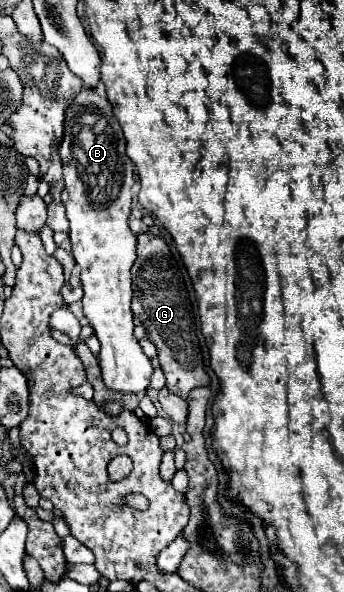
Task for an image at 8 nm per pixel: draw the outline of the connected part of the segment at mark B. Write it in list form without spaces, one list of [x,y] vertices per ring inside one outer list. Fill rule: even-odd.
[[[81,89],[77,99],[69,105],[65,111],[65,135],[59,145],[59,155],[63,159],[63,205],[67,209],[67,219],[71,223],[69,227],[69,239],[73,243],[73,257],[75,263],[81,267],[81,285],[83,285],[83,313],[89,319],[91,327],[95,329],[97,339],[101,341],[101,353],[99,353],[99,365],[103,373],[103,381],[109,389],[123,391],[123,393],[141,393],[149,387],[149,379],[153,373],[151,359],[143,353],[137,337],[133,335],[135,323],[131,313],[131,299],[133,299],[133,287],[131,287],[131,267],[137,257],[137,235],[129,229],[129,215],[131,215],[131,199],[133,199],[133,169],[135,165],[125,155],[125,139],[121,133],[121,127],[111,111],[111,105],[105,97],[101,97],[97,91]]]

